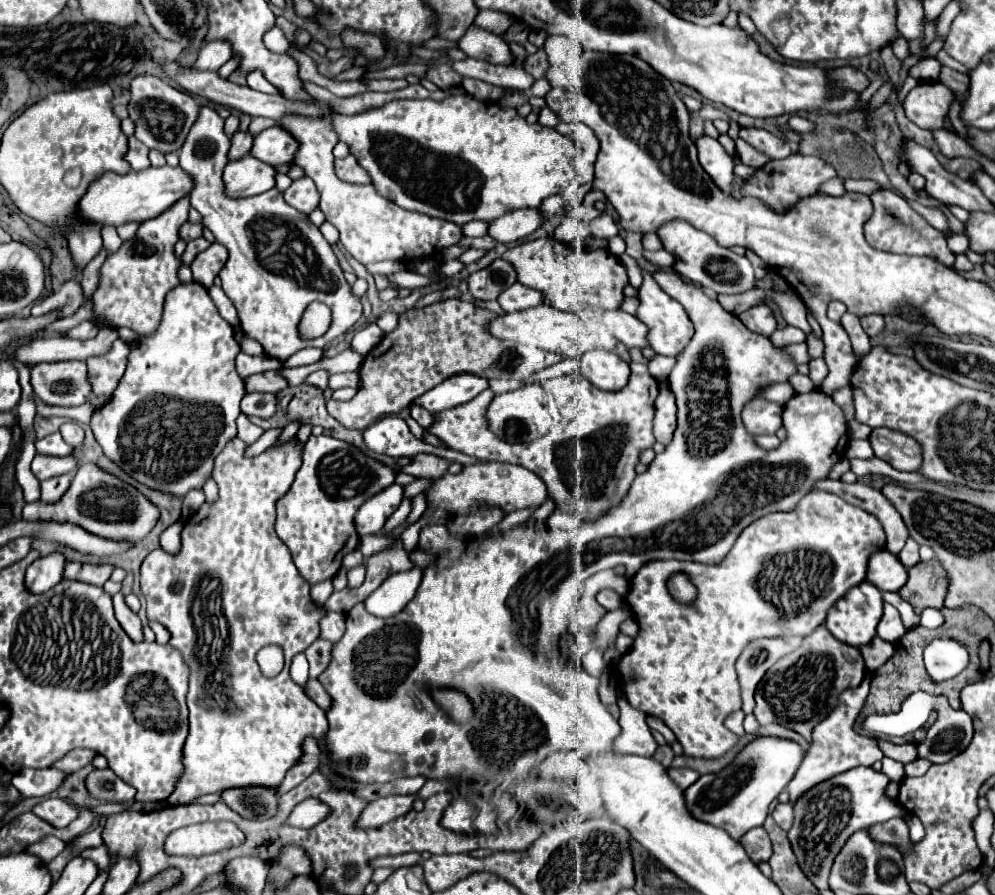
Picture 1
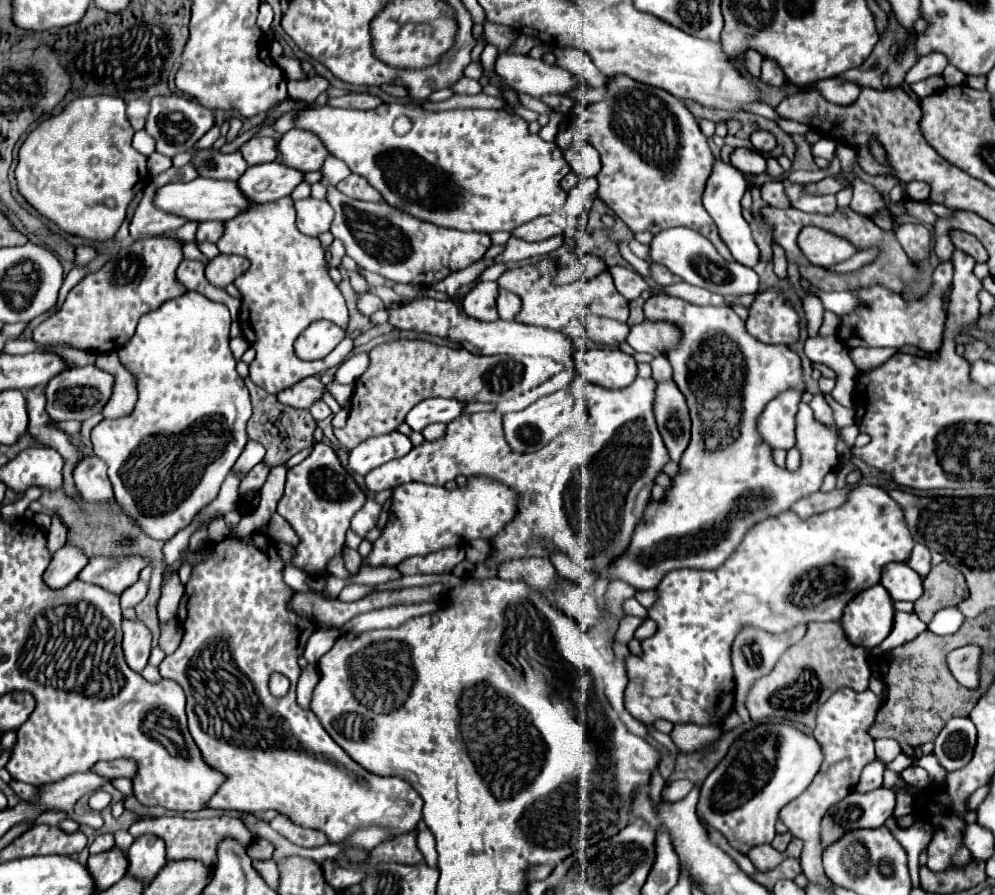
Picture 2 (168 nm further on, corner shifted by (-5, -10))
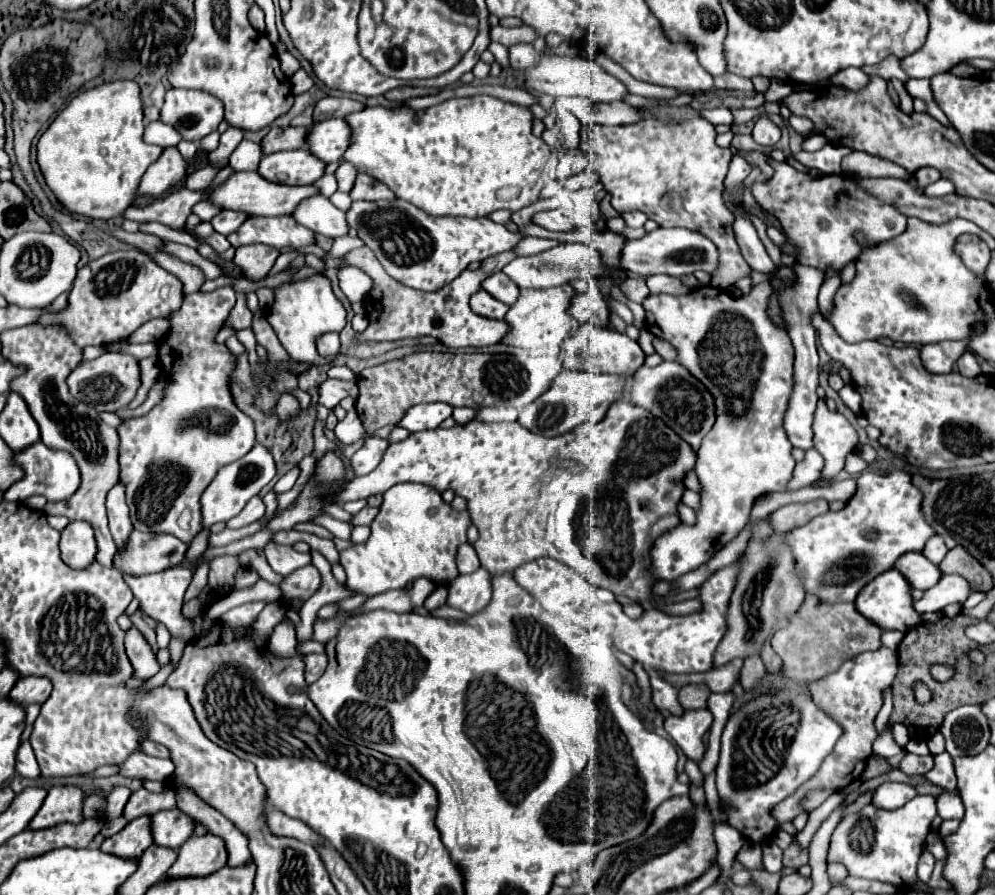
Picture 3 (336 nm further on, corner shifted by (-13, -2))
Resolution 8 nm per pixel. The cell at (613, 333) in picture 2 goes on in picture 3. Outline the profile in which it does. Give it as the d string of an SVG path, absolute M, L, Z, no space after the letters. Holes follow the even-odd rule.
M575 293L569 305L569 315L579 323L609 325L609 309L599 293Z

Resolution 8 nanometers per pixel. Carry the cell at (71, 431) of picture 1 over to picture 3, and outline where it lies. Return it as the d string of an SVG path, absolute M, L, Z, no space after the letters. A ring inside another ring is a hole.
M117 483L107 497L107 515L109 515L109 529L113 535L113 541L117 549L123 549L127 545L127 539L133 531L131 519L129 519L129 507L125 503L125 489L121 489L121 483Z

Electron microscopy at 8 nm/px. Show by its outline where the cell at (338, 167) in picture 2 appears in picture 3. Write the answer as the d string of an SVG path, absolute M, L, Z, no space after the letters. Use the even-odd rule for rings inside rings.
M343 161L341 167L337 169L337 181L339 181L339 191L343 193L349 193L355 185L355 177L357 177L357 169L349 163L349 161Z

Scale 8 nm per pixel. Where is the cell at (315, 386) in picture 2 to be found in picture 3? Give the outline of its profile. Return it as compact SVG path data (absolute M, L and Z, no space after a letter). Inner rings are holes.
M327 379L321 387L319 387L319 403L325 405L327 409L333 409L335 405L339 405L341 399L345 397L357 397L359 389L355 381L339 381L339 379Z

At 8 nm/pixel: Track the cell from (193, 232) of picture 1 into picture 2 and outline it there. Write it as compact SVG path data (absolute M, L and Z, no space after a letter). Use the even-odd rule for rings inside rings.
M205 221L205 223L199 223L195 241L197 243L203 243L203 241L217 243L221 235L223 235L223 223L221 221Z

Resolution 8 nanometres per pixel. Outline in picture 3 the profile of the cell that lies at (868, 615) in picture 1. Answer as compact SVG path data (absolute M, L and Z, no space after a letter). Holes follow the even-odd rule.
M891 569L889 573L881 573L881 577L875 577L869 585L865 585L865 589L861 589L861 593L857 595L855 605L875 625L881 625L881 629L897 629L905 633L921 623L921 615L913 609L911 585L901 573L897 573L897 569Z

